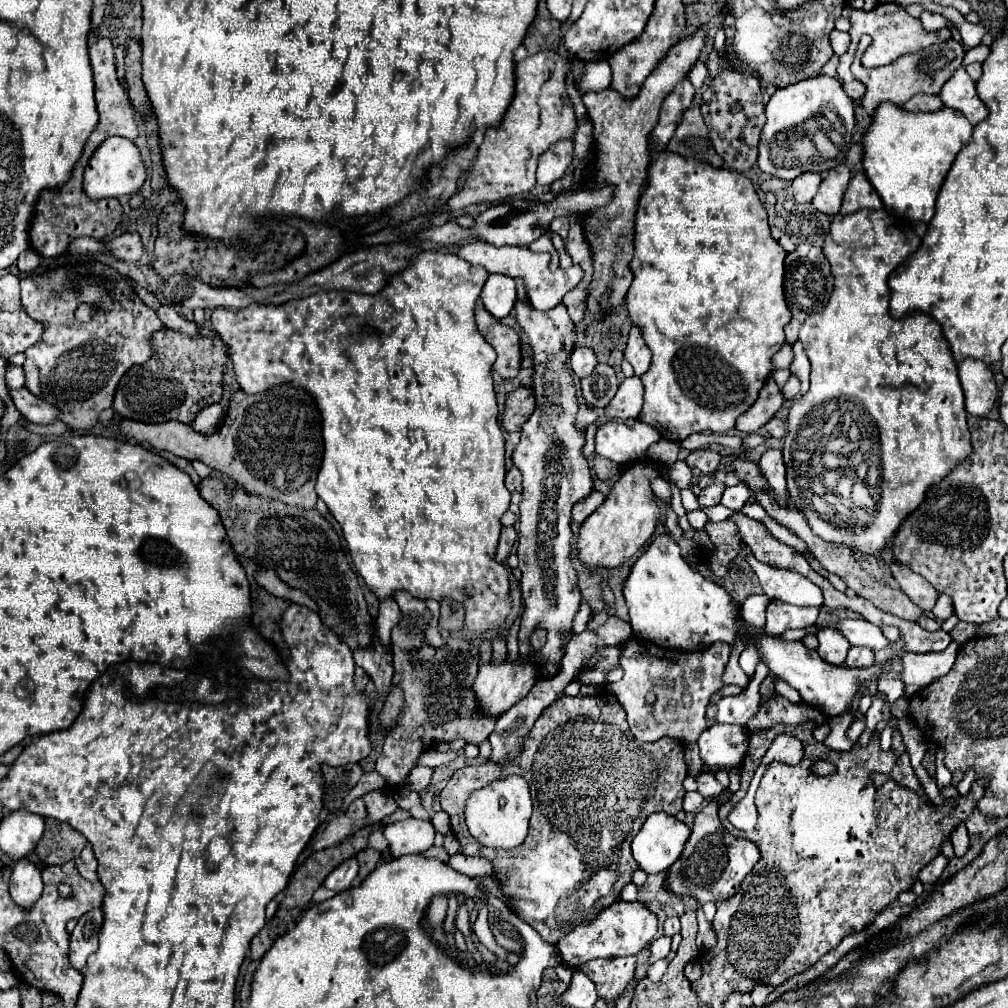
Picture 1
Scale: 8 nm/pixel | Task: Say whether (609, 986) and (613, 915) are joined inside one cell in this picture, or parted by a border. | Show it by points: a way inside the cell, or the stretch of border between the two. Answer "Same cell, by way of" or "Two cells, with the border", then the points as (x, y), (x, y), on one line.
Two cells, with the border (580, 969), (581, 967), (583, 967), (584, 964), (587, 964), (590, 960), (636, 955)

